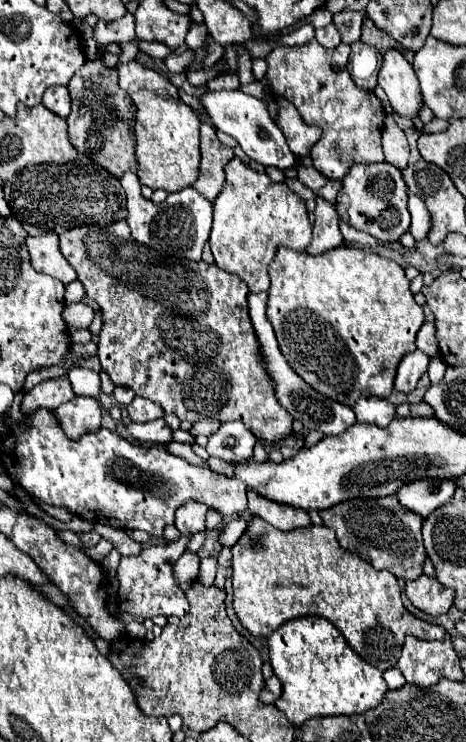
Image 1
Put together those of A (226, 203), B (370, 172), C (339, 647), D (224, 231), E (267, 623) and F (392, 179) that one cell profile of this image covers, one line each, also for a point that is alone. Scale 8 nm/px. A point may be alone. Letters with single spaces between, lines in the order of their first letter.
A D
B F
C
E

